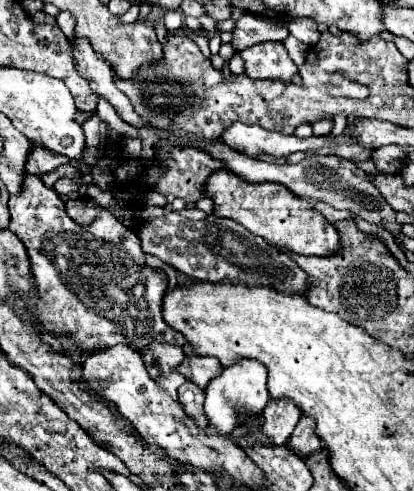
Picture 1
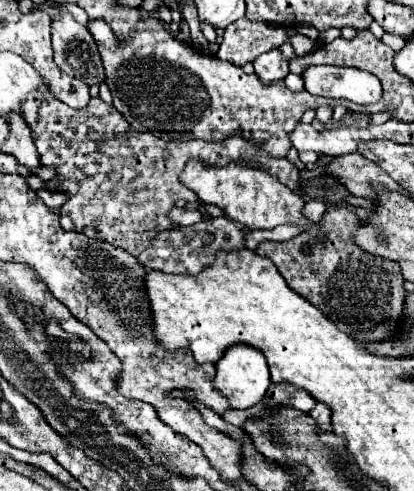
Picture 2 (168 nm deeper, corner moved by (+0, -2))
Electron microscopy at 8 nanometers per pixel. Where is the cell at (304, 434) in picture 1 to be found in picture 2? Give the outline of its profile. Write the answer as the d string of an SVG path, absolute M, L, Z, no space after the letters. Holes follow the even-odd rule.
M316 404L314 406L314 410L310 412L310 416L320 424L320 428L322 430L330 430L330 412L328 412L328 408L324 408L324 404Z

